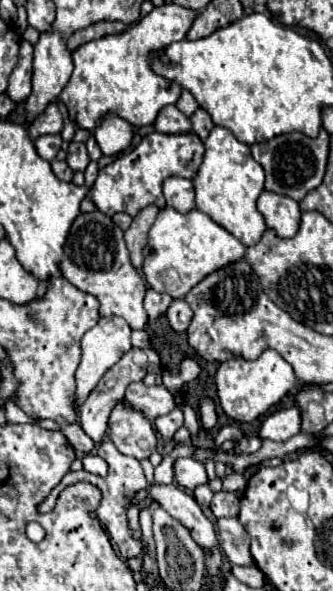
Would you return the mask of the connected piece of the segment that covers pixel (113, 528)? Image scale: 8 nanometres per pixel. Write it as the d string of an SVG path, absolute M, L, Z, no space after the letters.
M103 441L103 443L99 445L99 449L97 449L97 455L99 455L101 459L105 459L107 465L109 465L107 477L89 475L87 471L67 473L67 475L61 479L61 483L51 491L51 495L39 505L39 511L41 511L41 513L51 511L51 509L55 507L57 497L59 497L59 493L61 493L63 489L67 489L69 485L75 485L75 483L79 483L79 481L87 481L87 483L95 485L95 487L101 491L101 503L99 503L99 507L97 507L97 519L99 519L99 523L105 527L105 531L109 533L113 544L119 547L119 555L122 556L124 560L140 557L141 553L143 553L143 545L141 545L141 541L135 541L135 539L131 537L131 531L129 531L129 527L127 527L127 517L125 517L125 513L127 513L127 501L129 501L131 493L135 493L135 491L139 491L139 489L145 489L145 475L143 475L141 463L139 463L137 459L131 459L131 457L119 453L117 447L115 447L111 441Z

